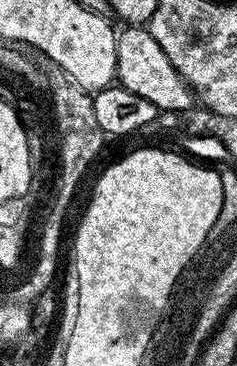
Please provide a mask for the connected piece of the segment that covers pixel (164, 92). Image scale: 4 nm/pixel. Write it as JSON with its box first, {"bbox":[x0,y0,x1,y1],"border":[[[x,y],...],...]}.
{"bbox":[116,25,194,113],"border":[[[128,25],[116,36],[116,79],[119,86],[130,89],[130,93],[138,93],[138,97],[146,97],[156,106],[157,112],[173,111],[179,113],[188,110],[194,103],[194,92],[188,83],[170,65],[170,57],[162,53],[162,45],[154,41],[147,26]]]}

